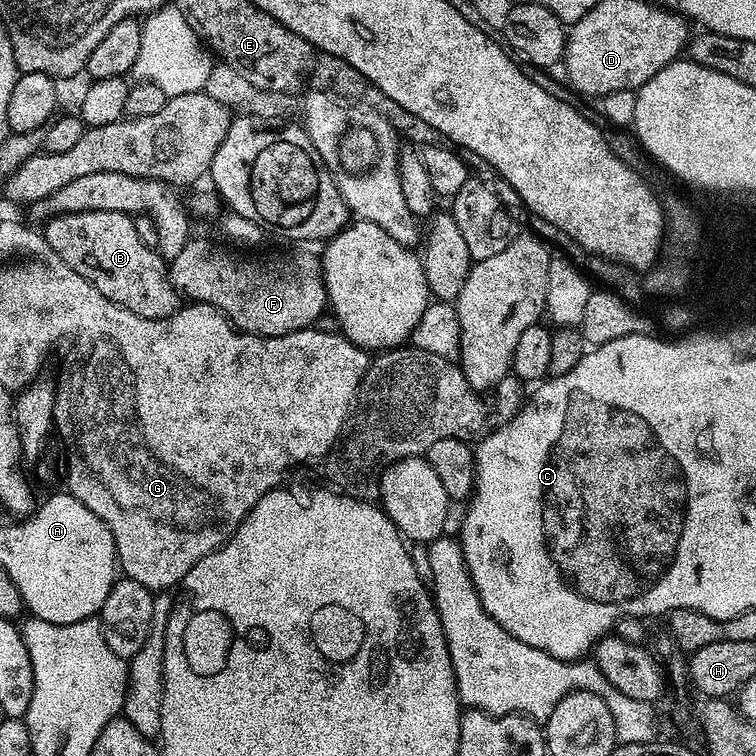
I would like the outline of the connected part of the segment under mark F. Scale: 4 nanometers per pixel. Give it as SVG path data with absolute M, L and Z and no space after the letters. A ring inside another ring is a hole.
M189 239L188 244L182 246L182 254L170 262L168 269L168 279L181 297L214 306L239 331L252 332L255 336L281 336L311 328L325 315L329 307L328 292L324 288L322 264L317 257L315 260L312 256L292 256L289 260L272 260L269 264L259 264L256 260L231 256L226 249L219 248L208 240L196 239Z

